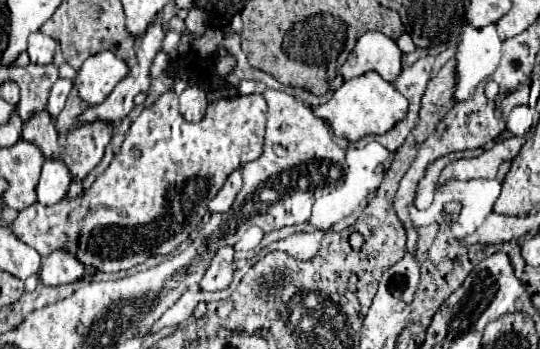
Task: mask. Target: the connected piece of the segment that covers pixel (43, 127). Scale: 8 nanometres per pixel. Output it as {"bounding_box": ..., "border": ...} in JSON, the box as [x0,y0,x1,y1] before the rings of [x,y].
{"bounding_box":[22,109,60,159],"border":[[[46,109],[34,113],[22,125],[22,139],[28,139],[28,141],[36,143],[44,151],[44,157],[46,159],[50,159],[52,155],[60,155],[58,133],[56,133],[54,123],[52,123],[52,117],[48,115]]]}

